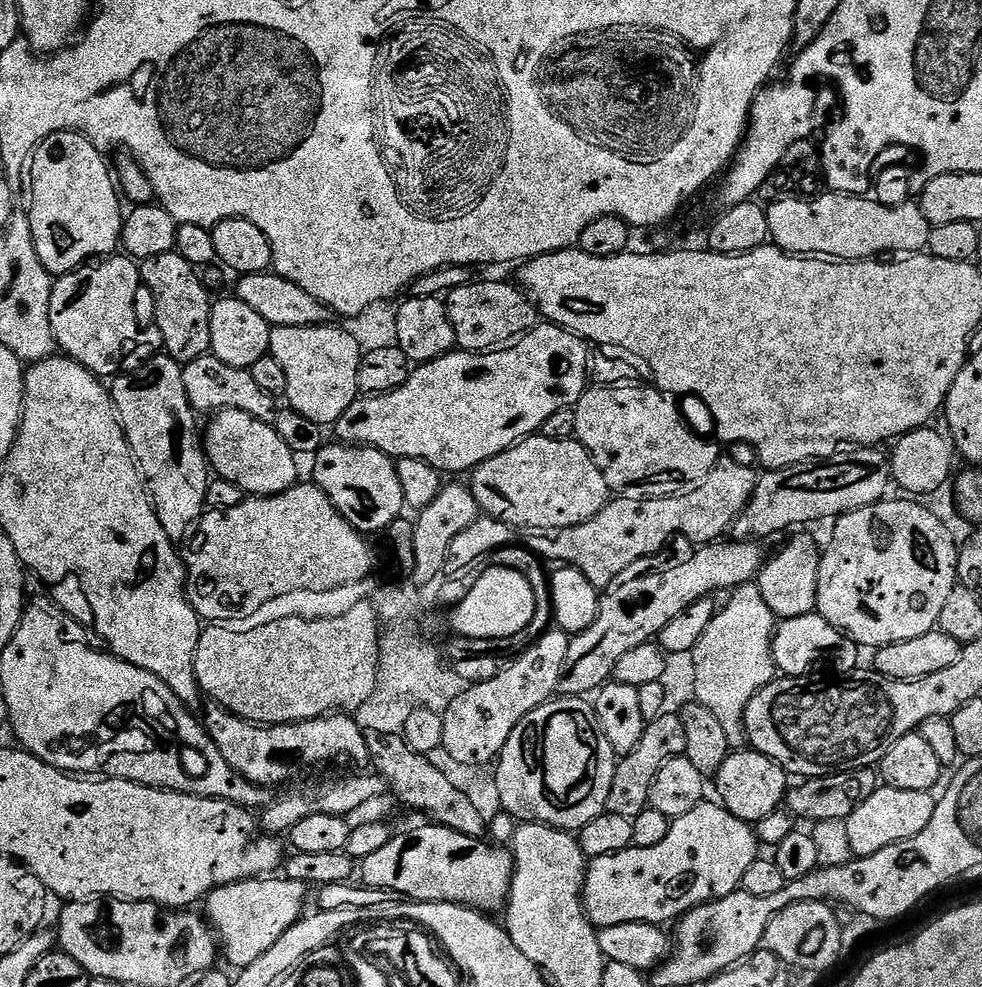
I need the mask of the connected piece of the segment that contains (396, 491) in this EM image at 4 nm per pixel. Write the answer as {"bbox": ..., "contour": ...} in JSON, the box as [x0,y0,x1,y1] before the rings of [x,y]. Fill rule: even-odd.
{"bbox":[311,442,406,534],"contour":[[[328,442],[316,453],[312,464],[311,479],[334,502],[334,506],[362,534],[368,532],[387,533],[388,528],[395,520],[401,519],[406,505],[402,498],[402,482],[398,482],[398,470],[396,460],[376,448],[361,448],[358,444],[346,444],[343,442]]]}

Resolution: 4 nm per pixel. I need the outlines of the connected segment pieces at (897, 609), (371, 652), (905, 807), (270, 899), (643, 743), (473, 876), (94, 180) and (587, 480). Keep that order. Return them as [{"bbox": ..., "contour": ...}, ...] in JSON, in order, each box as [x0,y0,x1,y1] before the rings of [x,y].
[{"bbox":[816,498,960,650],"contour":[[[885,498],[876,504],[871,504],[865,508],[859,508],[853,512],[848,512],[845,516],[839,517],[831,525],[832,537],[825,543],[822,548],[820,558],[820,569],[818,570],[818,598],[816,599],[816,612],[822,618],[826,618],[828,624],[833,624],[850,640],[856,641],[857,645],[866,647],[869,650],[884,648],[894,642],[910,642],[910,638],[922,638],[922,634],[933,631],[940,623],[940,615],[946,598],[950,598],[950,590],[958,587],[956,575],[958,574],[958,558],[960,549],[958,540],[952,537],[952,532],[931,512],[928,508],[923,508],[923,503],[917,502],[912,498],[900,498],[904,500],[891,500]]]},{"bbox":[196,603,382,724],"contour":[[[371,603],[356,604],[349,612],[328,616],[325,620],[288,616],[285,620],[260,624],[249,632],[235,632],[232,628],[235,627],[208,626],[201,631],[196,651],[196,677],[201,693],[209,701],[244,720],[254,724],[293,724],[327,716],[337,710],[358,709],[374,694],[376,678],[382,671],[382,625]]]},{"bbox":[846,787,937,857],"contour":[[[877,787],[876,792],[859,804],[846,821],[853,857],[869,856],[886,846],[894,846],[894,842],[906,842],[906,838],[922,834],[930,818],[934,818],[936,802],[937,797],[932,792]]]},{"bbox":[206,874,310,970],"contour":[[[276,874],[271,878],[239,880],[208,893],[206,919],[218,941],[223,959],[225,956],[236,970],[258,962],[258,958],[266,955],[274,942],[278,942],[278,938],[290,930],[290,926],[302,919],[304,899],[308,892],[310,896],[309,885]]]},{"bbox":[606,710,686,820],"contour":[[[672,710],[665,711],[664,715],[647,721],[644,726],[642,738],[638,746],[630,750],[630,754],[619,757],[614,770],[614,782],[610,782],[610,798],[606,811],[610,814],[619,814],[621,818],[632,820],[642,810],[648,807],[650,786],[670,758],[684,755],[686,750],[686,726],[682,726],[679,715]]]},{"bbox":[358,822,514,914],"contour":[[[424,822],[421,828],[413,832],[393,835],[392,840],[383,846],[382,850],[370,854],[359,865],[358,872],[364,875],[363,883],[370,888],[384,888],[388,892],[402,894],[409,901],[426,904],[467,904],[485,914],[496,914],[508,903],[508,892],[512,888],[512,874],[514,871],[514,857],[511,851],[493,846],[483,839],[467,837],[454,829],[441,824]]]},{"bbox":[27,132,125,278],"contour":[[[55,132],[46,137],[46,139],[36,147],[30,161],[30,180],[32,176],[32,208],[27,209],[30,218],[30,230],[34,234],[34,246],[38,250],[38,258],[42,262],[42,266],[46,266],[46,270],[54,278],[64,276],[68,272],[74,272],[77,268],[87,265],[93,258],[107,258],[121,247],[122,237],[124,234],[124,218],[125,213],[120,212],[120,204],[122,205],[122,196],[118,191],[117,181],[114,179],[113,169],[104,161],[105,153],[101,149],[96,148],[88,139],[80,132]]]},{"bbox":[470,434,610,533],"contour":[[[539,434],[521,440],[502,454],[472,469],[470,487],[483,515],[492,516],[495,520],[510,525],[514,530],[536,528],[532,530],[537,533],[551,528],[578,526],[594,518],[594,514],[601,512],[610,499],[608,483],[602,470],[589,452],[580,445],[579,440],[573,438],[566,442],[554,442],[554,438],[546,438]]]}]

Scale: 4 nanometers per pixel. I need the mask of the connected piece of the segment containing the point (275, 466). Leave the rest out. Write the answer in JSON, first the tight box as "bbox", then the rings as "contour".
{"bbox":[203,410,301,497],"contour":[[[225,410],[211,417],[203,433],[204,450],[211,471],[226,482],[234,482],[249,497],[277,496],[290,490],[301,479],[298,457],[282,442],[275,427],[242,410]]]}

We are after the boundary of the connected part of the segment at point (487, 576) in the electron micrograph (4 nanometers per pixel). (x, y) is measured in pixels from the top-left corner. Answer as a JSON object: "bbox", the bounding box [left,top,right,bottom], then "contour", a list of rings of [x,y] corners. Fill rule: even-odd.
{"bbox":[456,566,534,641],"contour":[[[490,566],[470,594],[456,606],[456,628],[468,636],[493,636],[497,641],[511,641],[530,626],[534,614],[534,590],[527,578],[518,570]]]}

